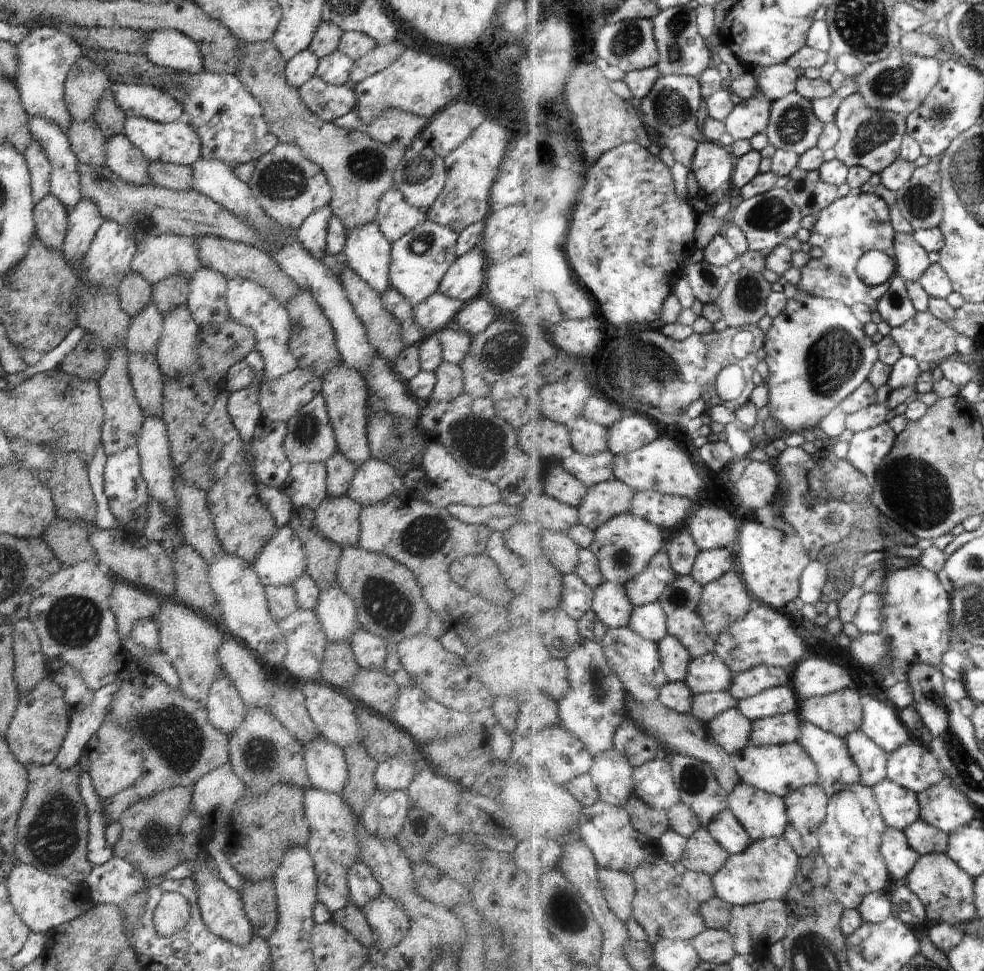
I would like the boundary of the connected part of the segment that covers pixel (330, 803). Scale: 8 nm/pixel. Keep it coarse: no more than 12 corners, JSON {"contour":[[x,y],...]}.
{"contour":[[303,791],[317,901],[353,904],[358,821],[337,794]]}

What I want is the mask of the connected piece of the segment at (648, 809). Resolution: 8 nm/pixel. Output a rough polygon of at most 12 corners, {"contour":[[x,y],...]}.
{"contour":[[638,794],[625,806],[634,826],[660,840],[671,830],[669,811]]}

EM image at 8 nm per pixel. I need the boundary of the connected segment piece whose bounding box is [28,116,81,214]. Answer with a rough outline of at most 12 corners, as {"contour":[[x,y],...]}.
{"contour":[[28,117],[51,164],[50,190],[70,214],[80,202],[78,158],[48,118]]}

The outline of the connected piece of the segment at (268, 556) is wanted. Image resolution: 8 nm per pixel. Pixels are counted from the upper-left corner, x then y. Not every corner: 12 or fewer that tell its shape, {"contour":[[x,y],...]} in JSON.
{"contour":[[278,527],[253,564],[262,586],[306,573],[302,542]]}

